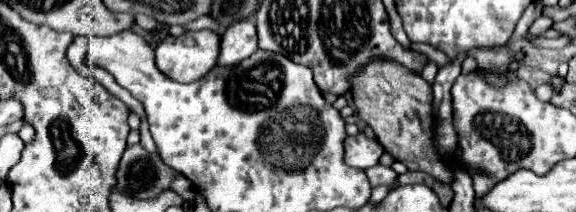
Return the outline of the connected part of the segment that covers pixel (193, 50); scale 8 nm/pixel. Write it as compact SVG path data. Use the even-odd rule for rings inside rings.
M199 30L199 32L187 32L185 36L179 38L169 36L167 40L163 40L163 44L159 44L159 48L155 50L155 64L171 80L195 82L215 66L217 54L219 54L219 34L211 30Z

